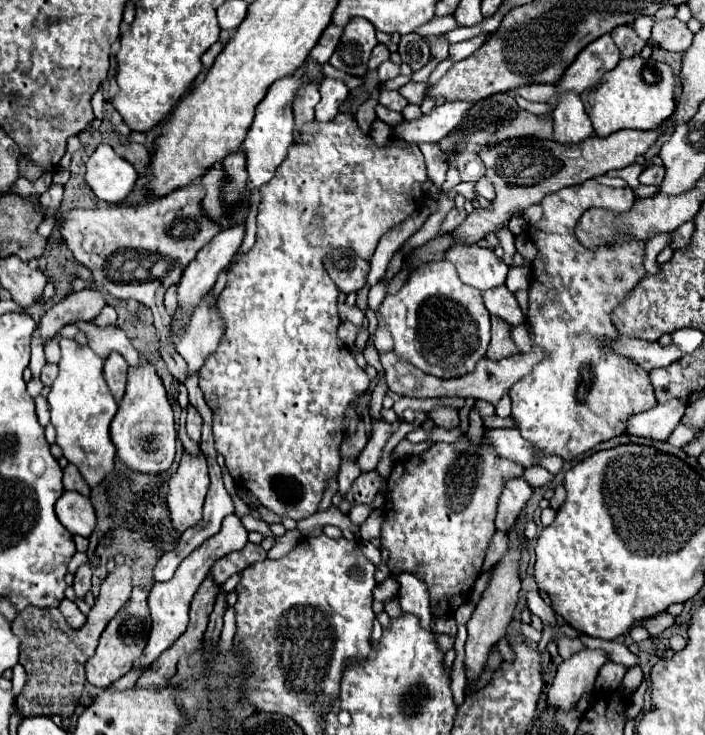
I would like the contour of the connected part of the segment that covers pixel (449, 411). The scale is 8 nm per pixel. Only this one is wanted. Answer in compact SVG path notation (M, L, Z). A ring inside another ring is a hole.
M437 407L429 413L433 422L447 430L455 428L459 423L459 411L451 407Z

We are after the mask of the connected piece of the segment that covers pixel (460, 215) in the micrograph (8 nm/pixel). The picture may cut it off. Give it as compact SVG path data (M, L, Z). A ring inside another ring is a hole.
M453 207L453 209L449 211L449 215L445 217L445 221L441 223L441 233L439 233L439 235L451 233L457 225L461 225L461 221L465 221L465 217L467 217L465 209L457 209L457 207Z

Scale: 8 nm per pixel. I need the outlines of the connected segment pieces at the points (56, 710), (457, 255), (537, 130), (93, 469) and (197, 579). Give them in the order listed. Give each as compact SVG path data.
M127 563L117 565L115 571L109 573L101 583L99 597L95 599L95 605L87 613L85 625L75 631L67 625L59 609L29 607L15 617L15 621L11 623L11 629L21 639L19 663L27 671L27 683L17 697L17 709L23 717L59 715L61 719L67 719L75 713L75 707L85 687L85 663L95 653L99 637L107 627L107 623L129 599L131 589L133 589L133 583L131 583L129 565Z
M455 245L449 249L445 259L457 267L463 283L481 291L503 285L509 273L509 267L503 263L503 259L495 257L491 249L479 245Z
M495 93L491 97L485 97L471 105L467 117L461 125L457 125L445 139L439 141L439 149L445 155L445 161L449 161L455 169L479 169L479 177L485 175L485 165L479 159L479 153L485 147L499 145L507 139L515 137L537 137L537 139L551 139L553 135L553 121L541 121L541 115L533 115L529 111L523 111L517 107L515 99L507 93Z
M61 339L61 361L59 377L51 385L47 397L51 405L51 423L55 427L55 441L63 451L63 457L77 465L85 483L93 489L115 467L115 445L109 437L109 423L117 413L117 403L109 393L103 379L103 359L93 353L87 345L81 347L73 339Z
M229 515L223 519L223 525L221 525L221 531L213 537L209 537L201 547L197 547L189 557L185 557L181 561L181 565L177 567L173 579L165 581L165 583L155 583L151 593L149 593L149 609L151 609L151 619L153 619L153 627L151 627L151 633L149 633L149 641L147 641L147 647L141 655L141 659L135 663L135 667L147 667L151 665L165 649L169 649L187 629L187 623L189 623L189 603L195 595L195 591L199 589L199 585L203 583L203 579L207 577L211 565L231 553L231 551L239 551L243 549L247 543L247 529L243 527L241 519L237 515Z

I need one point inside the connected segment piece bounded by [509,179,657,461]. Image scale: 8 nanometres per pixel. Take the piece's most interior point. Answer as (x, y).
(580, 395)

